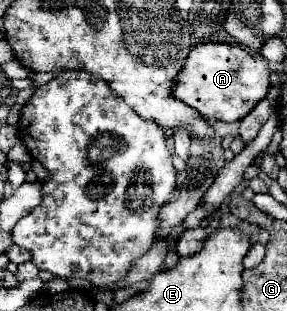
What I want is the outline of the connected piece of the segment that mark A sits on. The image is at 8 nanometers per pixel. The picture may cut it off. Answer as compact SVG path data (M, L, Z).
M205 42L191 48L183 68L173 82L171 94L207 118L237 122L267 96L271 86L269 74L271 70L261 56L227 42Z

